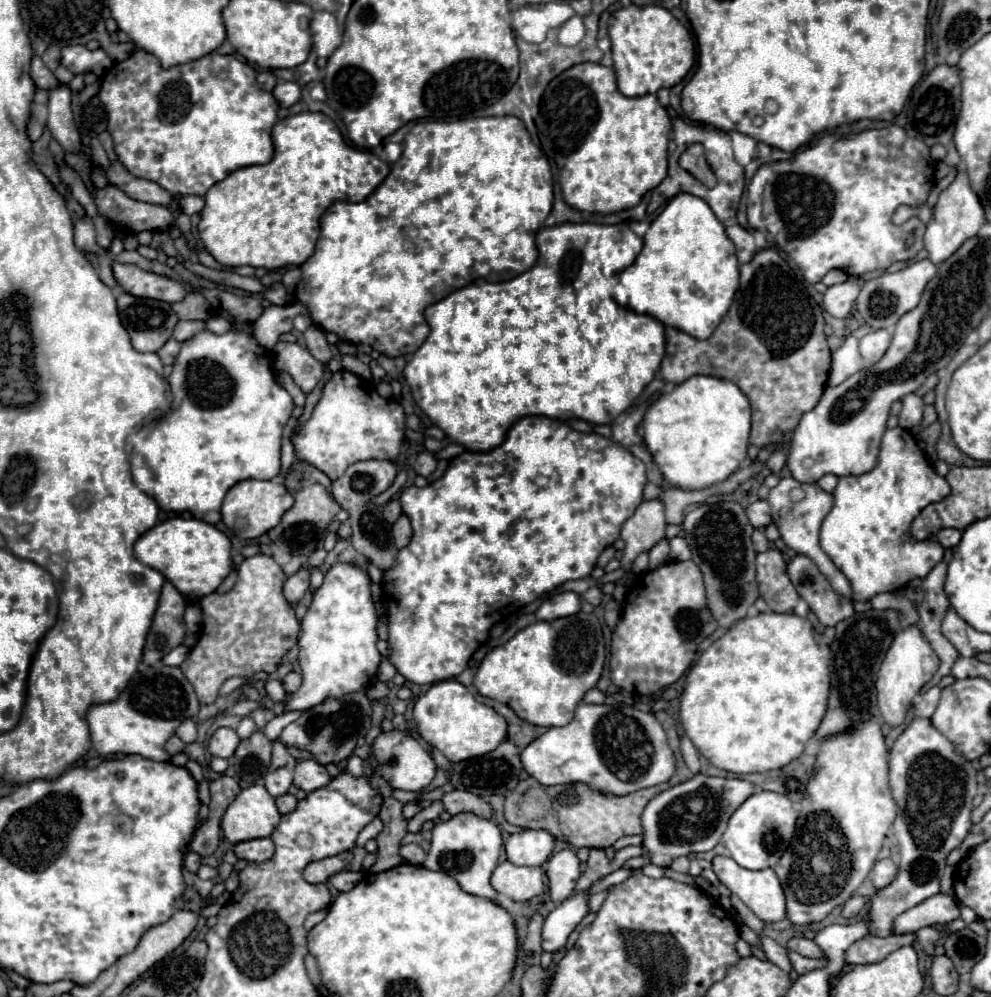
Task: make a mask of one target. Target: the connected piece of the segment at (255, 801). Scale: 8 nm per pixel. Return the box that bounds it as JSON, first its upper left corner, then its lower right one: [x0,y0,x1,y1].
[222,786,280,846]

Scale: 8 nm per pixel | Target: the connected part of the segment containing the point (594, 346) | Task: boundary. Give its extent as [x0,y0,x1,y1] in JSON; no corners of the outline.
[404,222,664,452]

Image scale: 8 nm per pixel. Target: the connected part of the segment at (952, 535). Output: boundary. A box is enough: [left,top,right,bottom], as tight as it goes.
[936,528,962,548]

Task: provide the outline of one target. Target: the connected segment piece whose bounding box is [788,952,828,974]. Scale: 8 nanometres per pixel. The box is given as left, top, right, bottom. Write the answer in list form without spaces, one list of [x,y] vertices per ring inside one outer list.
[[[788,952],[790,956],[790,962],[792,962],[792,968],[798,972],[798,974],[806,974],[810,970],[816,970],[816,968],[824,968],[828,964],[828,958],[806,958],[802,954],[796,954],[796,952]]]

